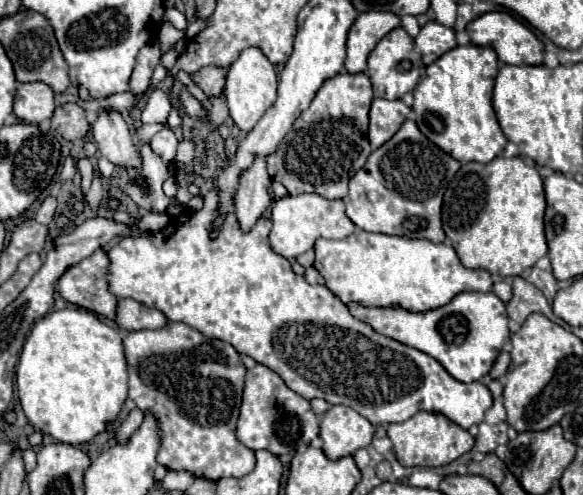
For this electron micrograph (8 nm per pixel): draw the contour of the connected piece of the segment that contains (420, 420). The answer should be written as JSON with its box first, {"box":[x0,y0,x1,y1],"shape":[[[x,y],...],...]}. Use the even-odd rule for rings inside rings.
{"box":[388,412,474,466],"shape":[[[416,412],[406,422],[388,424],[388,438],[392,440],[396,460],[402,466],[444,466],[466,454],[474,446],[474,438],[468,430],[436,412]]]}

